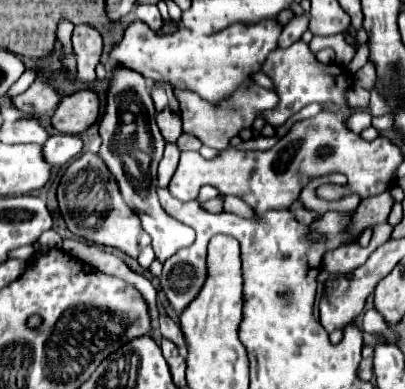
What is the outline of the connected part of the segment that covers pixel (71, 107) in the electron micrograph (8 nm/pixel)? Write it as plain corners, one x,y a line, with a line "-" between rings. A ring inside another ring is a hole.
92,91
66,95
52,115
52,127
60,133
82,133
98,119
98,97

